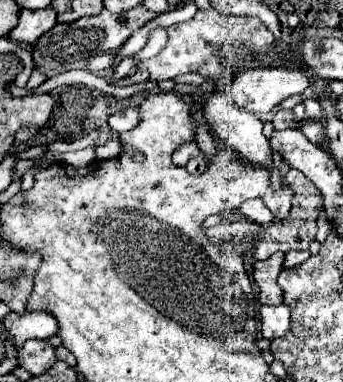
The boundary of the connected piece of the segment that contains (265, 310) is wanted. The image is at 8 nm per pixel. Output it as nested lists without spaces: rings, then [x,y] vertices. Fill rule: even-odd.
[[[284,303],[278,306],[262,306],[260,320],[264,338],[284,336],[290,328],[290,309]],[[270,322],[274,322],[272,328],[270,328]]]

